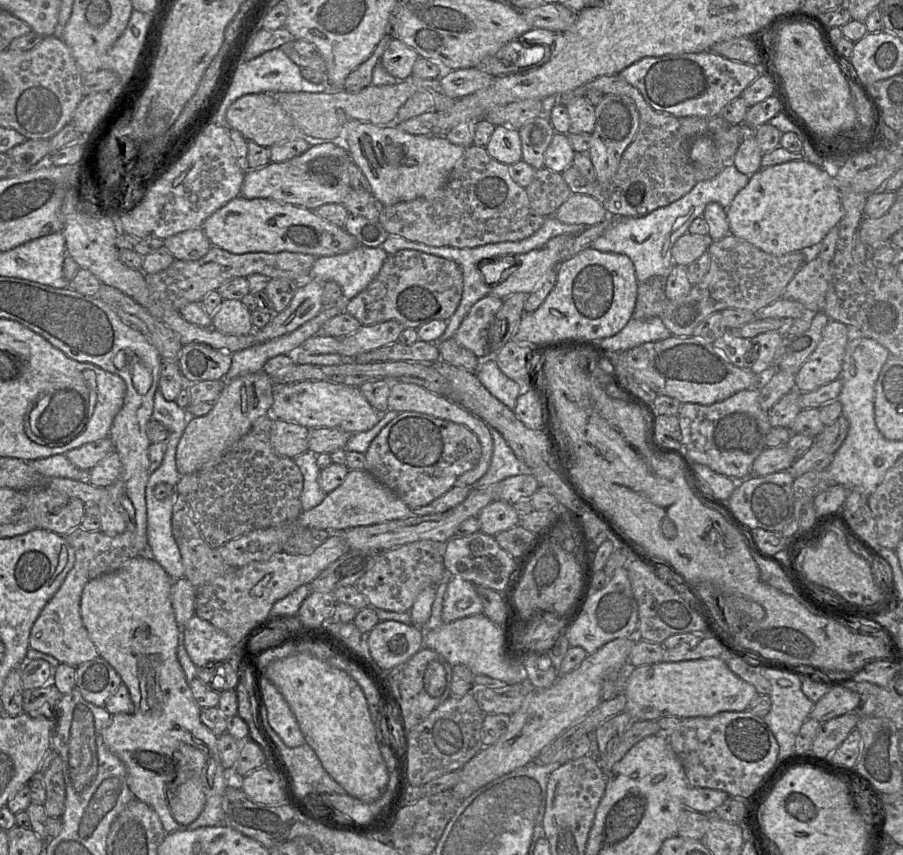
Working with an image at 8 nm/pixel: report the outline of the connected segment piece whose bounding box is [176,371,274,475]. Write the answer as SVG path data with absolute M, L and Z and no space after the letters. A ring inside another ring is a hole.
M263 371L236 377L225 383L212 410L200 417L190 417L176 451L180 475L191 474L216 464L262 416L269 414L273 404L271 377Z

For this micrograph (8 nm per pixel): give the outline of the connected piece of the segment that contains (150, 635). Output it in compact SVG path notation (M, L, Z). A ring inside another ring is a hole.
M136 556L116 571L89 581L80 599L82 622L94 643L99 656L106 660L119 674L127 686L134 703L134 713L112 715L110 724L103 731L107 748L125 765L127 783L134 797L147 803L158 814L164 831L194 830L199 827L223 825L222 800L231 779L231 769L223 766L218 750L217 738L201 721L201 707L196 703L185 673L177 658L177 648L182 642L182 628L176 622L171 603L172 578L154 559ZM189 744L205 757L201 770L205 804L200 815L190 824L178 823L170 810L167 796L168 785L172 793L185 781L185 758L180 746Z

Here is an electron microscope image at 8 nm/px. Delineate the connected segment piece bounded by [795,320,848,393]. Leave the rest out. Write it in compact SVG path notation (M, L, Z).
M830 320L818 346L795 374L795 388L801 393L814 391L838 379L847 342L847 325Z

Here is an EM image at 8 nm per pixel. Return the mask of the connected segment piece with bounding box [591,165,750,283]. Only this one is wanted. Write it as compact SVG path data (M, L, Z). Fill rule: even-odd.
M729 165L715 177L698 182L682 198L643 217L614 217L611 225L591 247L600 252L612 252L628 256L634 265L638 283L643 283L653 276L666 279L674 265L672 247L678 238L688 232L692 221L702 217L704 209L709 203L718 203L727 209L737 193L747 185L749 180L750 176L739 172L734 165Z

